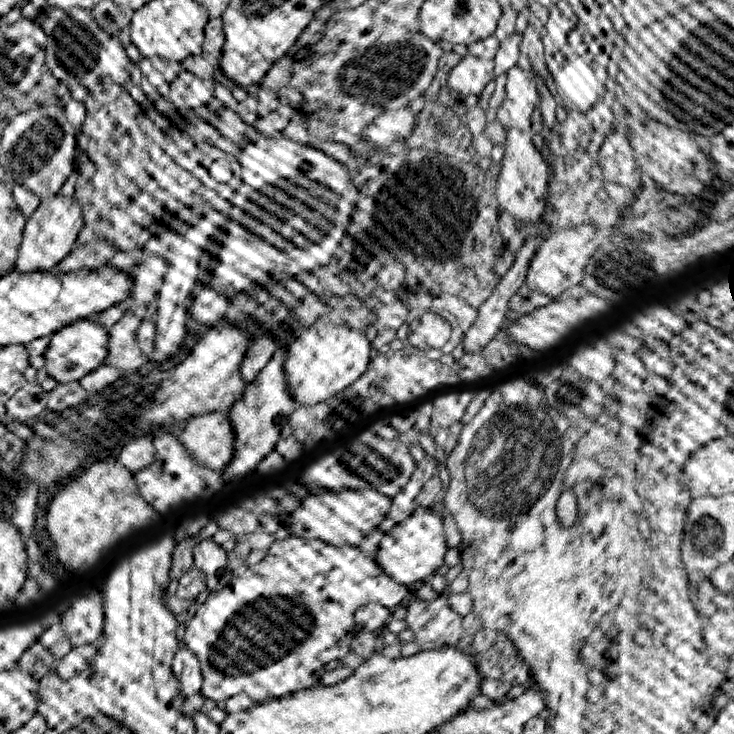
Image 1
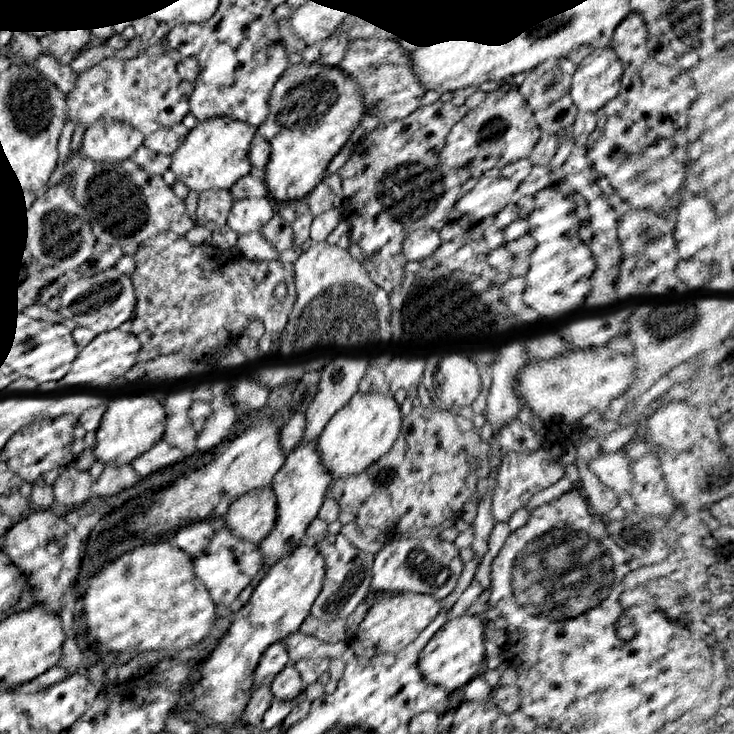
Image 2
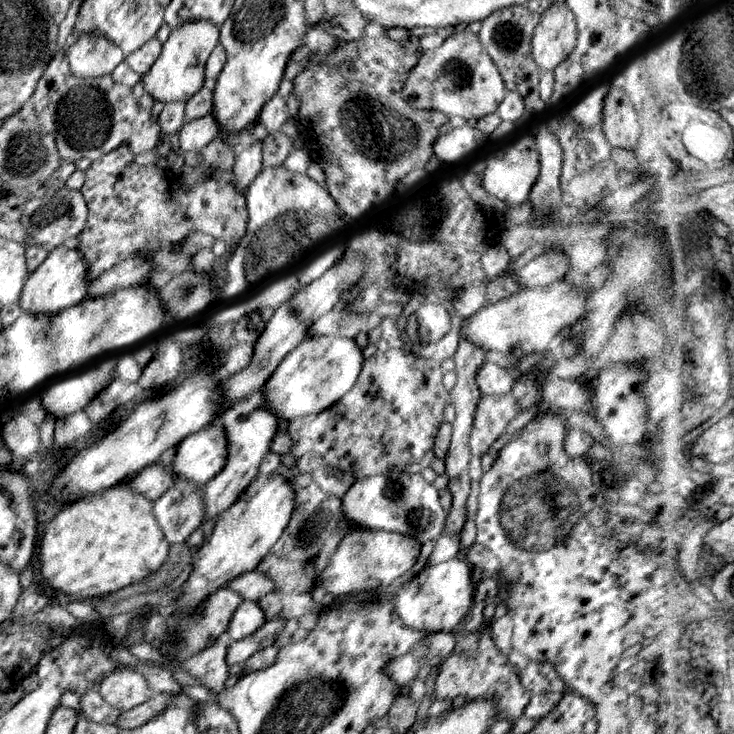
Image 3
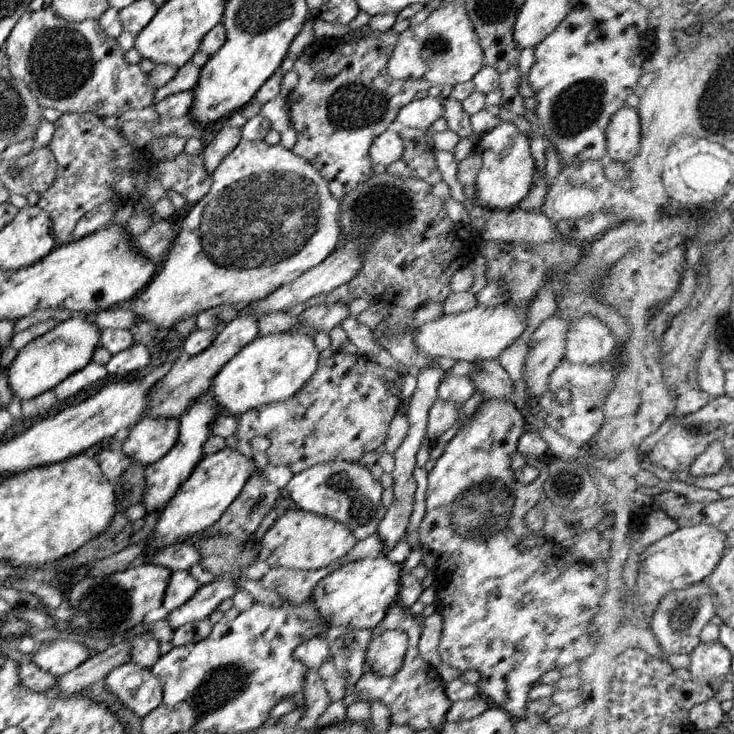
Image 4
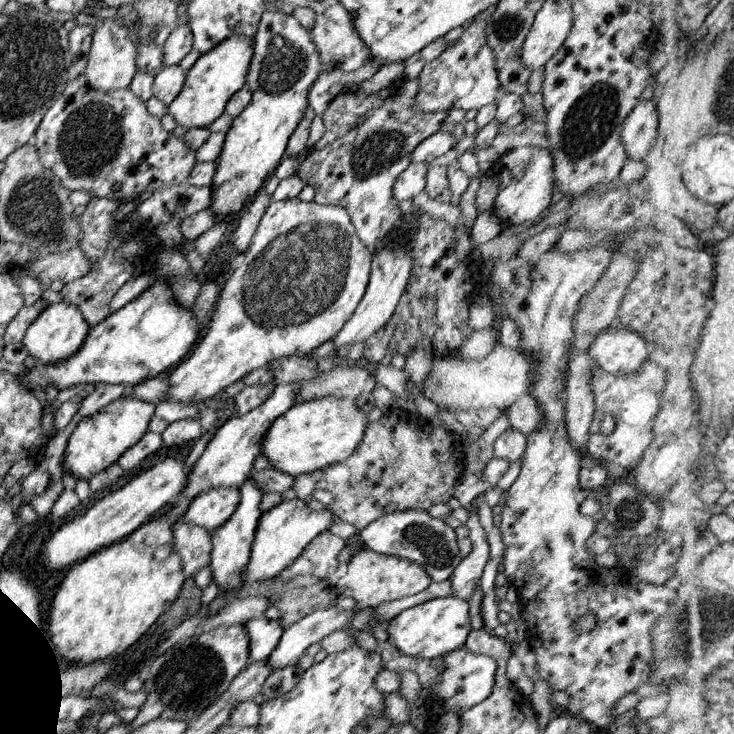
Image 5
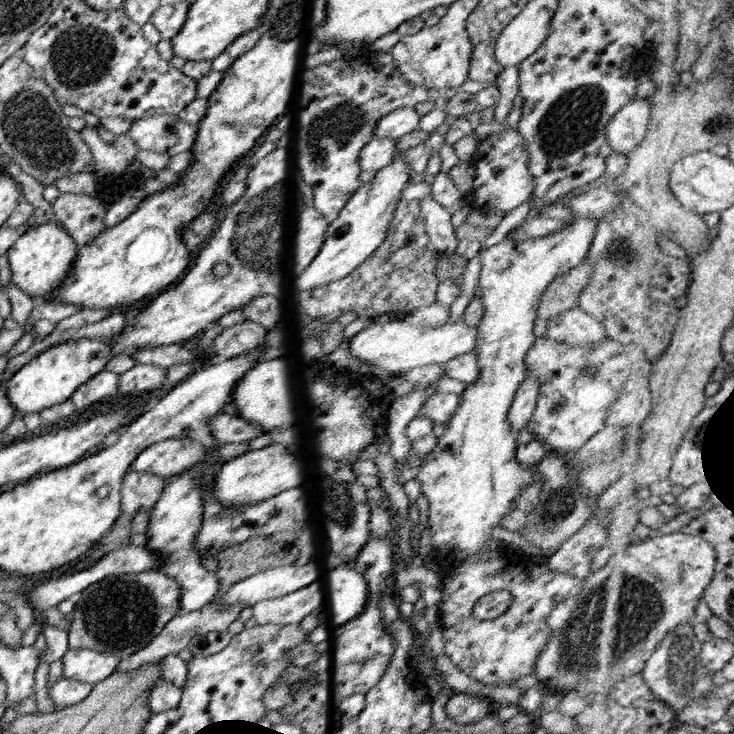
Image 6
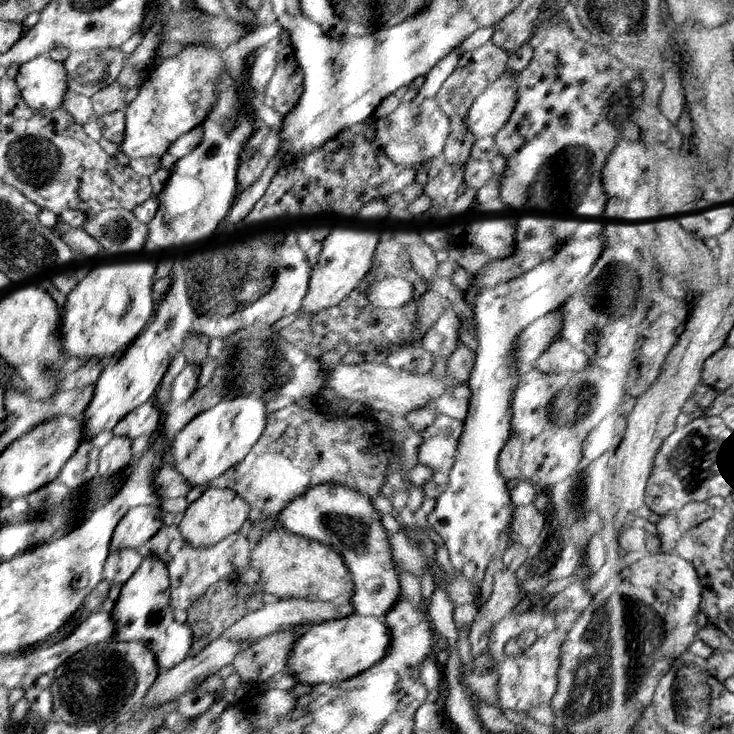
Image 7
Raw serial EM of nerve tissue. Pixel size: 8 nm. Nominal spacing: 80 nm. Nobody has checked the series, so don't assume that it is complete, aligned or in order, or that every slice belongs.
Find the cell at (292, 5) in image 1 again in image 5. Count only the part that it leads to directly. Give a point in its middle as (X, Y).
(283, 66)

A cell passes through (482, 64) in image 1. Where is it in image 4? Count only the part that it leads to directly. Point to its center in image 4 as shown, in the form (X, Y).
(420, 114)

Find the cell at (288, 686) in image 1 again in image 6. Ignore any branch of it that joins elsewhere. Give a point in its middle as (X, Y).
(225, 689)

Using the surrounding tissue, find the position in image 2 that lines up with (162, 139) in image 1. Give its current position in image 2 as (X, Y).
(228, 267)

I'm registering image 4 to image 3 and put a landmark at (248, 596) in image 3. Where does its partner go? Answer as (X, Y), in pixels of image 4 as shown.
(188, 570)

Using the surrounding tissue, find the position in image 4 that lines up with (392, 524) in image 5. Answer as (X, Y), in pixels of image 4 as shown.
(320, 471)

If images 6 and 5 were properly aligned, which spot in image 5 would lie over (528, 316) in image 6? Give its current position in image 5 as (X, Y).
(559, 337)

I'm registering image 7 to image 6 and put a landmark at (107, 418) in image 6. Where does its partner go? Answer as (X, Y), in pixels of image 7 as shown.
(91, 493)

